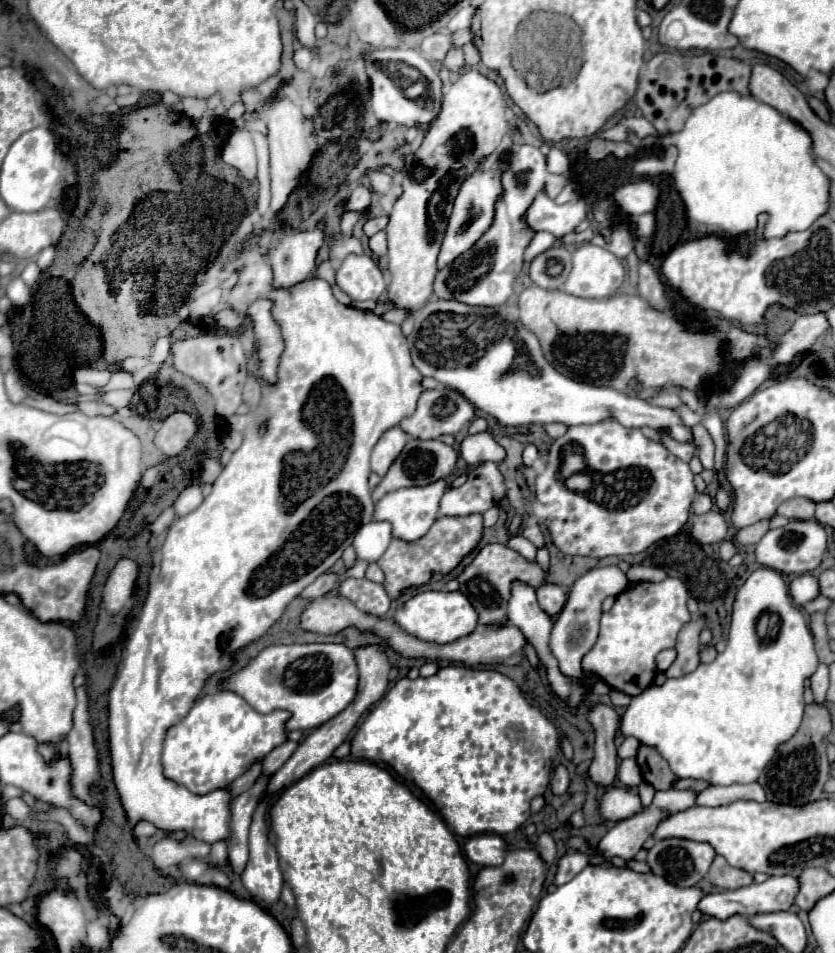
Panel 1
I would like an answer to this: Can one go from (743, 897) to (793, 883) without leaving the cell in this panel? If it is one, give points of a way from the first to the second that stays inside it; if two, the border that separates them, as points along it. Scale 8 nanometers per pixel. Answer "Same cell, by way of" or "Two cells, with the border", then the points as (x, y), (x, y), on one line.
Same cell, by way of (768, 888)

